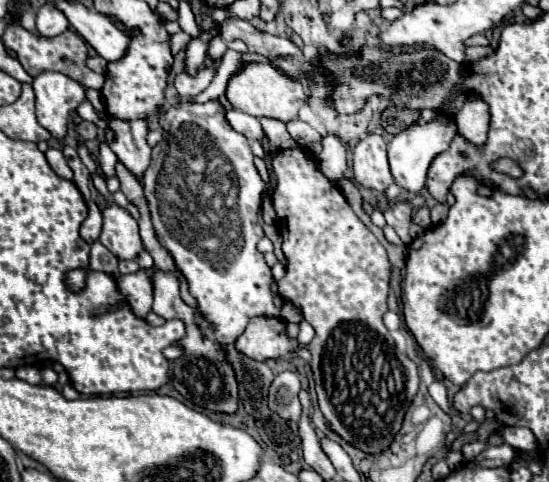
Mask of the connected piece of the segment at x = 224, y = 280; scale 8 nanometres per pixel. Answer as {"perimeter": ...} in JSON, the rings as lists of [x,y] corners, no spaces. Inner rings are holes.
{"perimeter":[[[182,101],[164,113],[162,127],[168,143],[160,143],[152,149],[152,163],[142,177],[156,237],[186,277],[190,293],[198,301],[198,311],[210,325],[214,339],[222,345],[232,345],[252,317],[280,317],[270,289],[270,267],[266,265],[264,255],[256,249],[256,243],[264,237],[264,231],[258,225],[258,209],[268,191],[268,183],[262,181],[254,167],[248,139],[228,125],[224,107],[218,101]]]}

